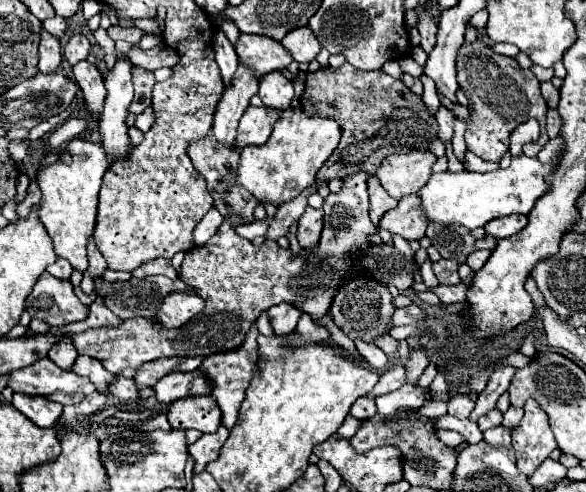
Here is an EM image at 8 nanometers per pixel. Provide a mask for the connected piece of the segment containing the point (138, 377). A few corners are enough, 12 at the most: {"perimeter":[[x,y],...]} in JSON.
{"perimeter":[[166,357],[144,363],[136,375],[140,399],[154,395],[160,377],[200,367],[198,359]]}

